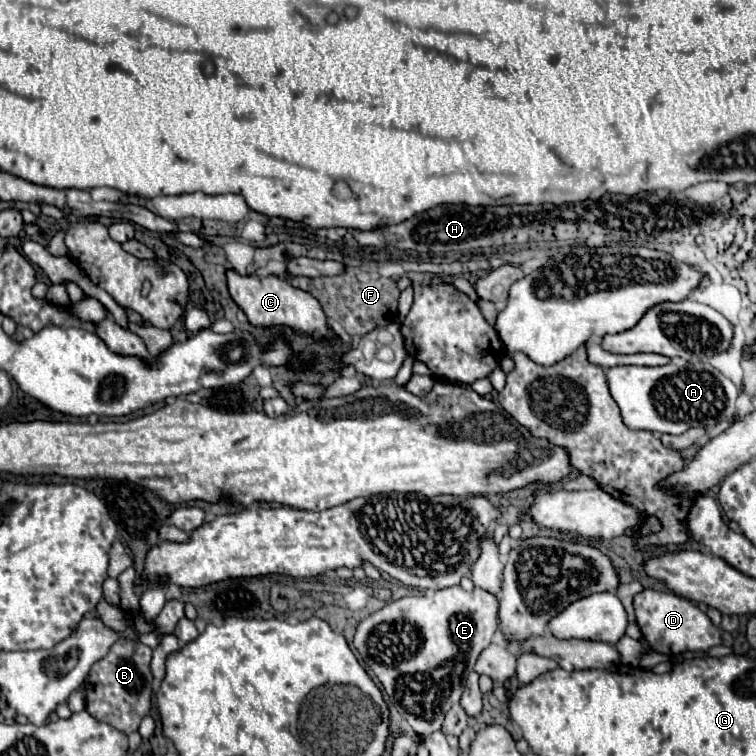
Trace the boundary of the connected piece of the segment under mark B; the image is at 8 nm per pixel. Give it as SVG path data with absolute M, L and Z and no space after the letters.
M119 638L109 654L95 662L89 680L87 680L87 712L95 716L97 720L117 728L119 732L131 734L139 728L141 720L149 714L151 710L151 684L153 684L153 674L149 668L151 662L151 648L141 644L139 640L129 640L129 638Z

